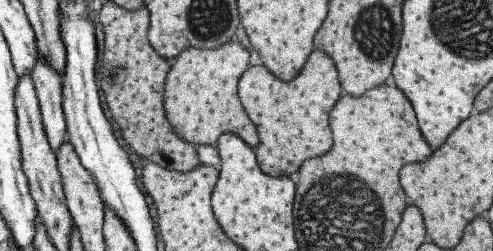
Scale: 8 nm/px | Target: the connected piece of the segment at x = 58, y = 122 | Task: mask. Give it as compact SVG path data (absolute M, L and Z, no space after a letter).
M39 55L30 77L39 105L43 130L56 153L65 142L65 119L61 110L61 77Z

